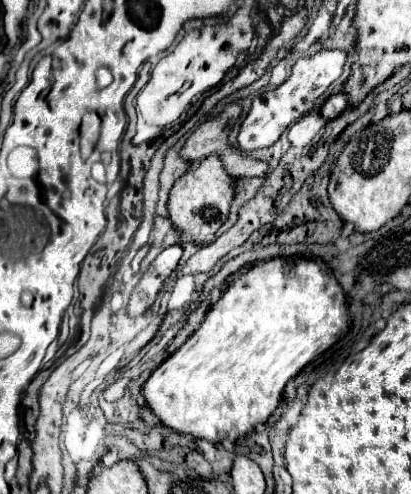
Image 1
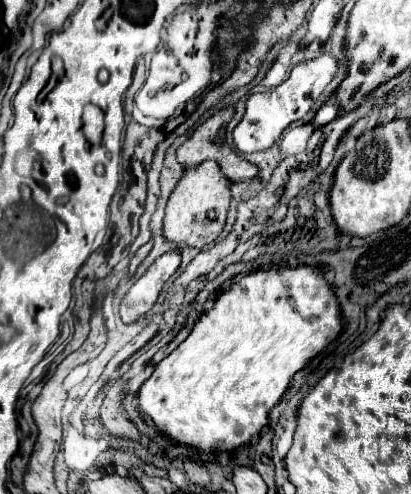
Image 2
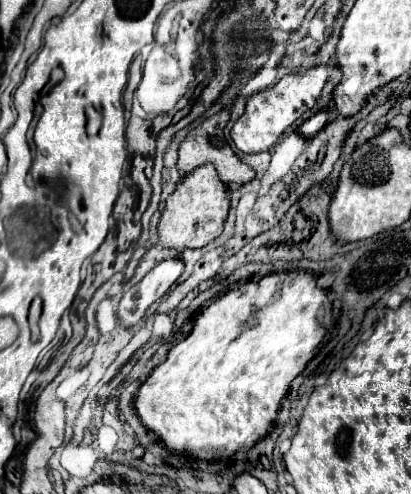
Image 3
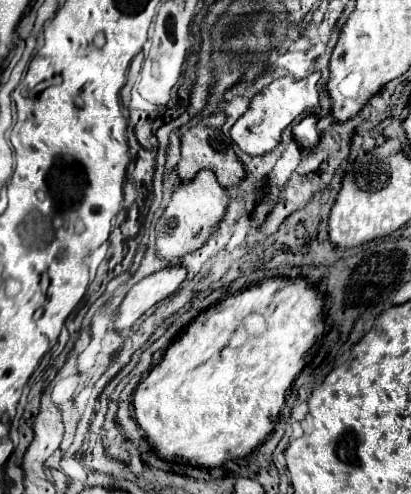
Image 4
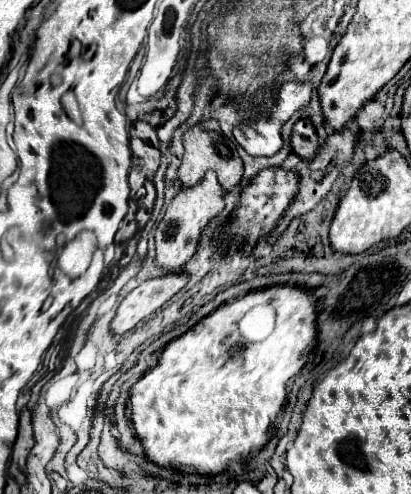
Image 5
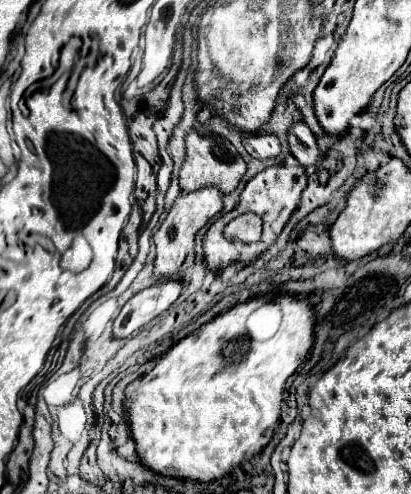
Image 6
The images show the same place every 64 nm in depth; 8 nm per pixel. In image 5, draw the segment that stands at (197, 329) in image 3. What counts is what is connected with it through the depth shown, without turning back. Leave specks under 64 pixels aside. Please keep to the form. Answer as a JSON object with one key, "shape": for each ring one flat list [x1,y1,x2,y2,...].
{"shape":[[274,286,274,288,266,288,266,290,256,290,256,292,248,292,246,296,228,302,224,306,220,306,218,310,214,310,210,316,206,316,202,322,198,322,194,328,190,328,186,334,182,334,180,338,172,340,158,364,148,370,132,388,130,388,130,410,132,410,132,424,136,430,136,438,142,442,146,458,162,468,176,468,180,472,192,472,192,474,200,474,200,476,214,476,220,474,228,468,228,464,236,458,245,460,251,453,260,450,270,438,272,438,272,430,278,418,280,408,284,406,284,398,286,398,286,382,300,372,300,368,304,366,306,360,302,360,304,350,316,340,316,302,308,300,308,292,302,288,292,288,292,286]]}

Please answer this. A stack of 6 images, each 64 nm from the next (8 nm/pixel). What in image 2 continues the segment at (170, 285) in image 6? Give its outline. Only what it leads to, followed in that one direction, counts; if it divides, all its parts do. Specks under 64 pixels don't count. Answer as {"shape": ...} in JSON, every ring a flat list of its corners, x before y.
{"shape":[[180,252,162,254,148,272,132,284,126,296,120,302,120,318,126,324,138,322,158,300,164,284,174,276,180,268]]}

